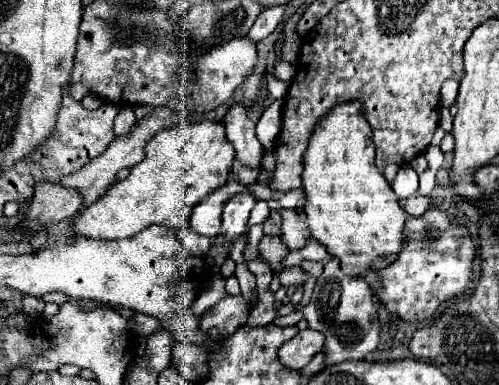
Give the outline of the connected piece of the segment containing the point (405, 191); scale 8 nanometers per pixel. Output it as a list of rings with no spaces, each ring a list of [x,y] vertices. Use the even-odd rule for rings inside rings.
[[[409,164],[401,166],[399,172],[397,172],[397,176],[395,176],[395,180],[391,182],[391,186],[393,186],[397,198],[401,198],[401,200],[413,196],[413,194],[417,192],[417,184],[419,184],[417,172],[415,172]]]

